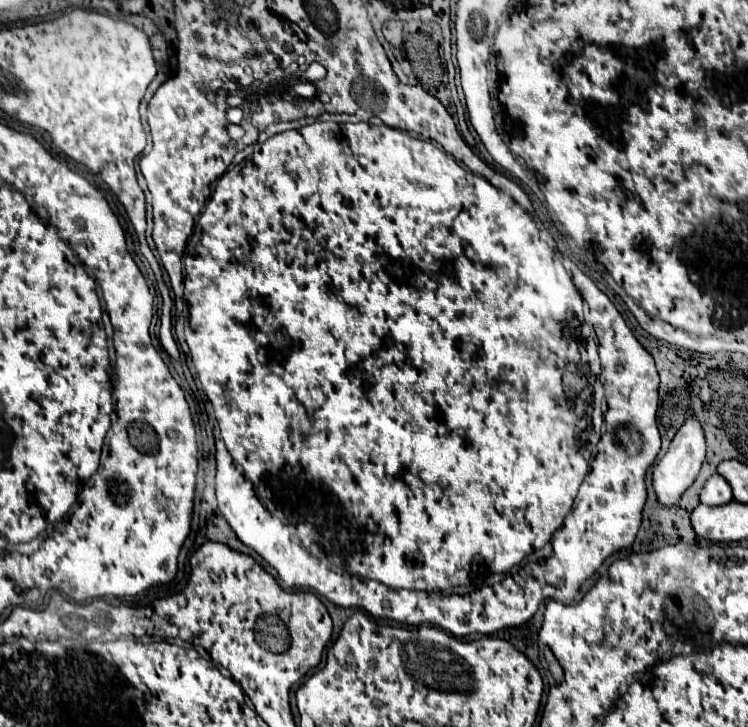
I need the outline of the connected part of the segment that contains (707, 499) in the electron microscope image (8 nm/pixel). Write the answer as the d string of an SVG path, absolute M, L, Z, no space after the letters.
M714 474L702 488L700 494L700 502L706 506L722 506L728 504L732 500L732 490L730 484L726 482L726 478L722 478L720 474Z

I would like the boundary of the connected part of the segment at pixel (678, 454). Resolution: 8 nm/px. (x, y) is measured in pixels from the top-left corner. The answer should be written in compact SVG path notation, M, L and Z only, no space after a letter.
M688 416L682 426L678 428L674 440L670 442L670 448L666 452L666 456L654 466L654 474L652 474L652 486L658 494L660 504L670 506L676 504L680 500L680 496L684 494L684 490L696 480L700 466L706 458L706 438L702 434L702 424L698 422L698 418Z

